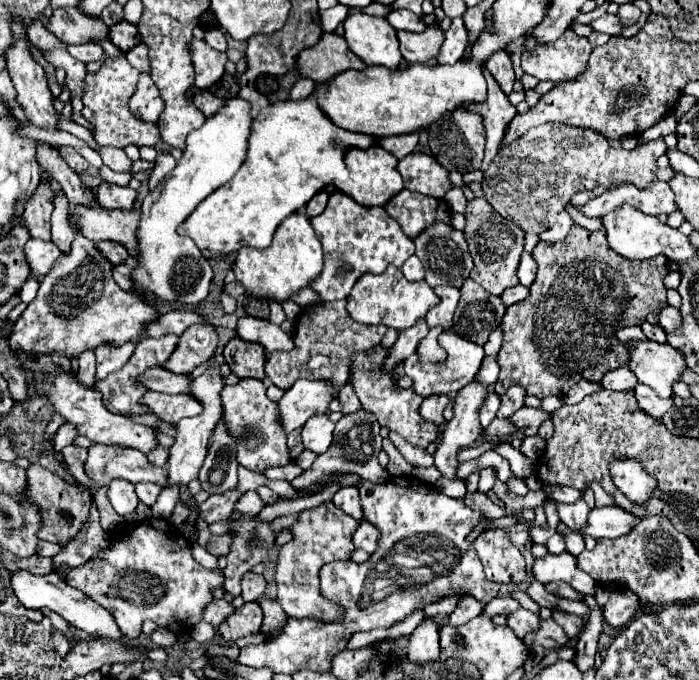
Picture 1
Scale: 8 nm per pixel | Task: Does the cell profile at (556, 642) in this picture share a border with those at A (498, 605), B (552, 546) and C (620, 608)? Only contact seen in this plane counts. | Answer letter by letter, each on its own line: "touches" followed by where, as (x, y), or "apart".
A: apart
B: apart
C: apart

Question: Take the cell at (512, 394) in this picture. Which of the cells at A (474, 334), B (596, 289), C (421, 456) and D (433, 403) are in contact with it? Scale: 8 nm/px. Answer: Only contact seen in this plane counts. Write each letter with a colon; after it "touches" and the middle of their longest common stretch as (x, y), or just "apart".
A: apart
B: touches (514, 384)
C: apart
D: apart

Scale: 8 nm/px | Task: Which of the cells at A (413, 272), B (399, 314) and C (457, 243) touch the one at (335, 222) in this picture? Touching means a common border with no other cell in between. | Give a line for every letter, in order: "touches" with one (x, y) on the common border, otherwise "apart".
A: touches (406, 259)
B: touches (372, 273)
C: touches (414, 246)

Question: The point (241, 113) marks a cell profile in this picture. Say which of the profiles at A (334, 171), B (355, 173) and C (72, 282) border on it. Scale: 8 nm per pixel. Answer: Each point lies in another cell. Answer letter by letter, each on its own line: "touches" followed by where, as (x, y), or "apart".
A: touches (210, 193)
B: apart
C: touches (139, 293)

